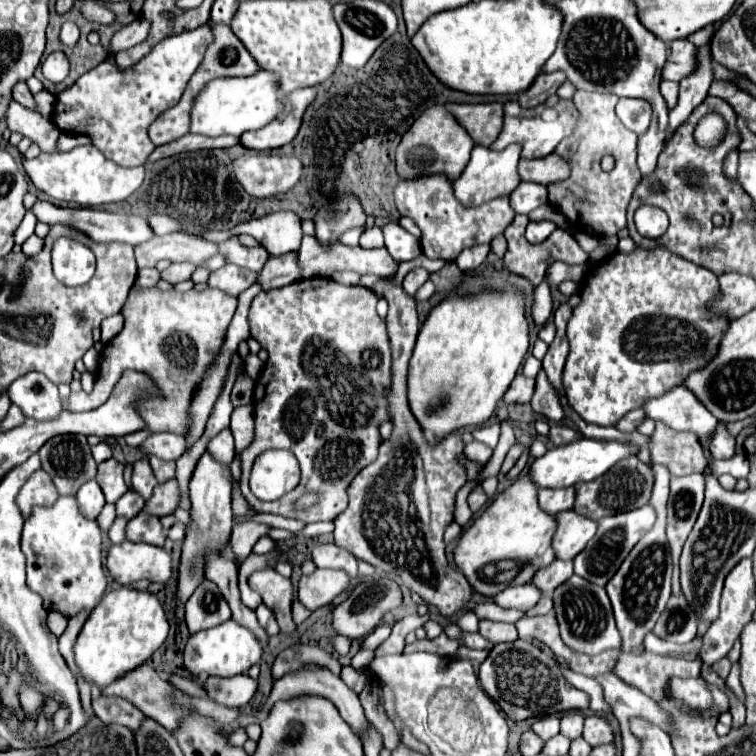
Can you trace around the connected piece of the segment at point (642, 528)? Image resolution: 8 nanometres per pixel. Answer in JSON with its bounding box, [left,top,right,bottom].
[574,503,656,587]

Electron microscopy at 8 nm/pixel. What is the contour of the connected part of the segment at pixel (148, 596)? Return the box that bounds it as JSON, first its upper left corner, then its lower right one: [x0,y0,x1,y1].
[74,587,168,687]

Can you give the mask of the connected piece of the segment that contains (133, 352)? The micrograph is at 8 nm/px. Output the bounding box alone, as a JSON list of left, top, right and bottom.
[64,287,236,435]

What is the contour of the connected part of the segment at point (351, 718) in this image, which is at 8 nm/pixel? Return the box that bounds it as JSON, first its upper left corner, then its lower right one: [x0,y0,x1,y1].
[264,669,368,737]

